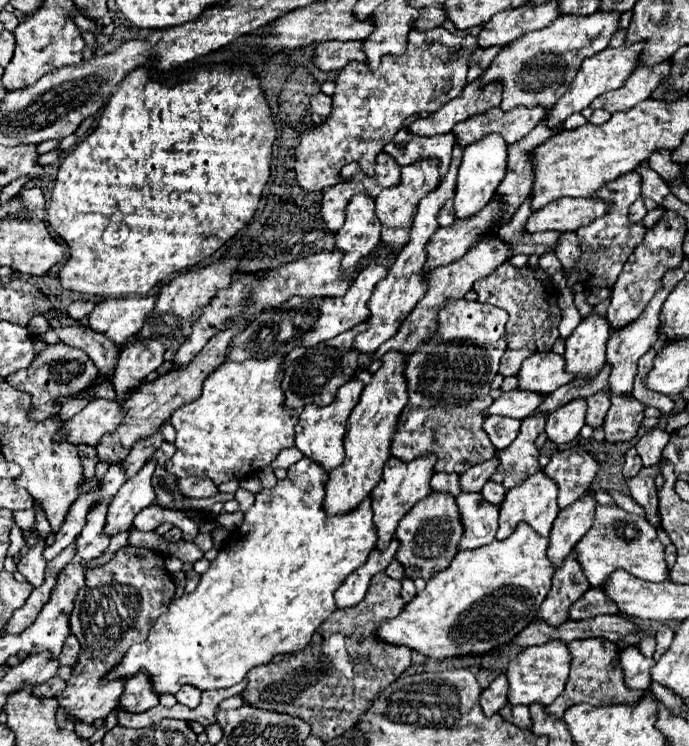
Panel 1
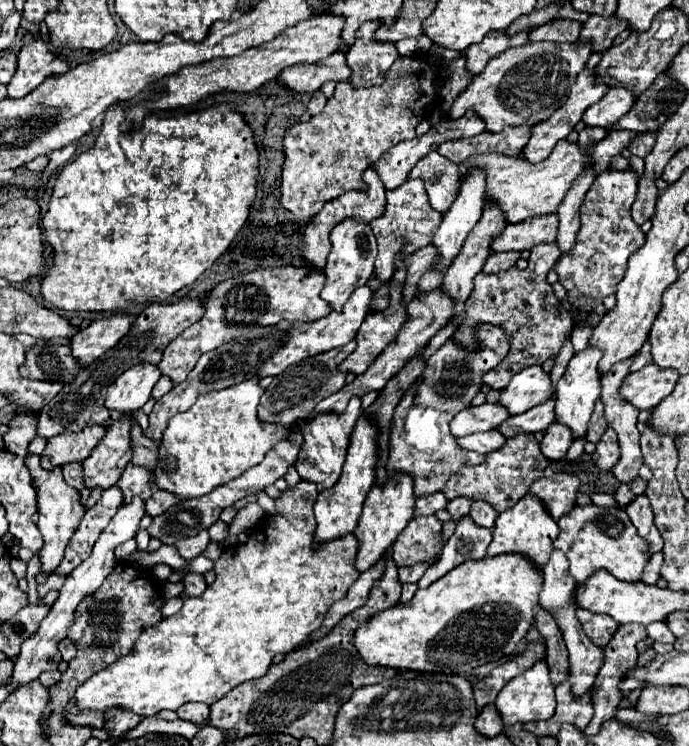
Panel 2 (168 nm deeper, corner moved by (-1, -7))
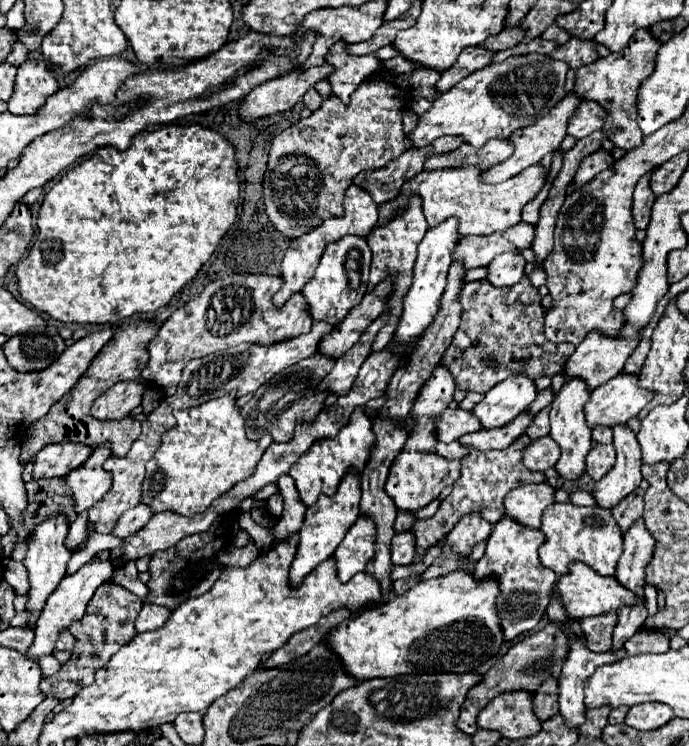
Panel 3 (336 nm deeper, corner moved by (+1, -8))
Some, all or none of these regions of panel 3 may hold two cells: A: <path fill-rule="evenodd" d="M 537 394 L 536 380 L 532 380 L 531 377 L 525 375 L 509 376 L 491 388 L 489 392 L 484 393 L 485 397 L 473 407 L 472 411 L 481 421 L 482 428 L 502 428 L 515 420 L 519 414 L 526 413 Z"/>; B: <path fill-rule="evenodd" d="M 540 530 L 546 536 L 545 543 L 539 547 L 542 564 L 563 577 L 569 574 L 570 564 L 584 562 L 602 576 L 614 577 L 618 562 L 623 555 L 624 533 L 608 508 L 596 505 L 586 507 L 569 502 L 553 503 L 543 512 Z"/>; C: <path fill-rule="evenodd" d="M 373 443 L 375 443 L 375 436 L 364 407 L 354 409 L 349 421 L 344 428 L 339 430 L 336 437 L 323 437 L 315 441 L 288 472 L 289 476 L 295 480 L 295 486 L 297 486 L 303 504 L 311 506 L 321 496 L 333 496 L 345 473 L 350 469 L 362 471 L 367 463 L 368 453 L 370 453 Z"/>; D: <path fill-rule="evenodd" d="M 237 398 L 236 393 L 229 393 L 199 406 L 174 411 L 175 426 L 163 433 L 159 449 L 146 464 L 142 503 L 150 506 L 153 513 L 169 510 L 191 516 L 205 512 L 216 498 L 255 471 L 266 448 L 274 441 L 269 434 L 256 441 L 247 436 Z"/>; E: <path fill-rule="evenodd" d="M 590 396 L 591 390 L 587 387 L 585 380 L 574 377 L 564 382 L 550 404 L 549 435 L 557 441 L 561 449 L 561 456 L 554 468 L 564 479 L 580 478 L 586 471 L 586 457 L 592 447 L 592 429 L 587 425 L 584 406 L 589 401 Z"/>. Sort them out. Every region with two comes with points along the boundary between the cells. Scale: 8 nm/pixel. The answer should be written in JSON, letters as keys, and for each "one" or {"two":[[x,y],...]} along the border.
{"A":"one","B":"one","C":"one","D":"one","E":"one"}

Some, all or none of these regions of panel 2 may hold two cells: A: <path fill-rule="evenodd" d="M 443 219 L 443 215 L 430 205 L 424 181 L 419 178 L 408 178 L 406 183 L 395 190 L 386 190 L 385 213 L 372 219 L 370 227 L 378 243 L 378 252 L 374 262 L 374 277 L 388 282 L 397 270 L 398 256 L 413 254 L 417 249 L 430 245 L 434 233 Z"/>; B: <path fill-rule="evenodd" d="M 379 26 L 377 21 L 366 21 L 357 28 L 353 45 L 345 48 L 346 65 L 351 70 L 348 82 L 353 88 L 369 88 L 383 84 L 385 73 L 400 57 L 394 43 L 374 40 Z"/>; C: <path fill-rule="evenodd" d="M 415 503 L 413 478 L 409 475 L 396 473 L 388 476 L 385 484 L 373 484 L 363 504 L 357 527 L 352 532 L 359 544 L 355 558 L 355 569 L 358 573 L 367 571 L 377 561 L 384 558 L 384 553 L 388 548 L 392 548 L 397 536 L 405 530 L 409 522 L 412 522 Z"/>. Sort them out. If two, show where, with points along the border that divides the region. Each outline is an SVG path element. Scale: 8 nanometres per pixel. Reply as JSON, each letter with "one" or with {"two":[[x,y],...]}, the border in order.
{"A":"one","B":"one","C":"one"}

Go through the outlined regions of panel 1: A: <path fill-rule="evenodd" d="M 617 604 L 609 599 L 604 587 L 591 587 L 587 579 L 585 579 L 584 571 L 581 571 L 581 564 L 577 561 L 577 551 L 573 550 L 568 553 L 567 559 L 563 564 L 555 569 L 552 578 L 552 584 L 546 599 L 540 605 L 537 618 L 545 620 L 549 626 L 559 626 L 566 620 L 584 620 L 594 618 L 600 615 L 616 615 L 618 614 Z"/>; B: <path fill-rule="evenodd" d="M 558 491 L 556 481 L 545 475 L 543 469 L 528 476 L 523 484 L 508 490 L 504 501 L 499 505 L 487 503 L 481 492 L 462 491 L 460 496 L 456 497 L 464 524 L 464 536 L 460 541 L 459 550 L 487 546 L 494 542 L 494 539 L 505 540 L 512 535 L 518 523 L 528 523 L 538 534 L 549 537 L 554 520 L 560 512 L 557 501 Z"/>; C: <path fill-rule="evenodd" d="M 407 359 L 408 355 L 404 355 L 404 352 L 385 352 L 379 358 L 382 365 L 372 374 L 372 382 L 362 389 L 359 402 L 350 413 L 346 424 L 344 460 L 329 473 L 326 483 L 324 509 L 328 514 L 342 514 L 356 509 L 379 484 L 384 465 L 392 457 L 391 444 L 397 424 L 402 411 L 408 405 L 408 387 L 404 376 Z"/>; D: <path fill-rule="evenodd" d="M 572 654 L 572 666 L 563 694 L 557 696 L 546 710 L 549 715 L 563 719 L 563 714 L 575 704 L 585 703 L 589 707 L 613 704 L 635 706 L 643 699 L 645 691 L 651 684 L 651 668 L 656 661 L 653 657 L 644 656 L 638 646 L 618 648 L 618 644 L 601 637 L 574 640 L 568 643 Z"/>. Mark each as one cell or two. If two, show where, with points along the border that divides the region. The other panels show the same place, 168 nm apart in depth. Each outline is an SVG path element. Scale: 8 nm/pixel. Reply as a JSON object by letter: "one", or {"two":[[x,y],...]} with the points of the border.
{"A":{"two":[[590,586],[568,609],[569,618]]},"B":{"two":[[499,505],[498,522],[496,538]]},"C":"one","D":{"two":[[620,649],[618,657],[624,682],[632,689],[644,691]]}}

